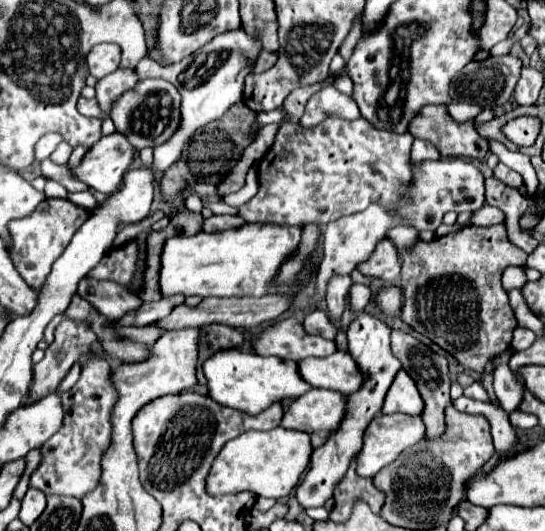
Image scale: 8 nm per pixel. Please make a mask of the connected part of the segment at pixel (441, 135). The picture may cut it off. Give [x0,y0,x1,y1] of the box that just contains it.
[408,105,488,159]

